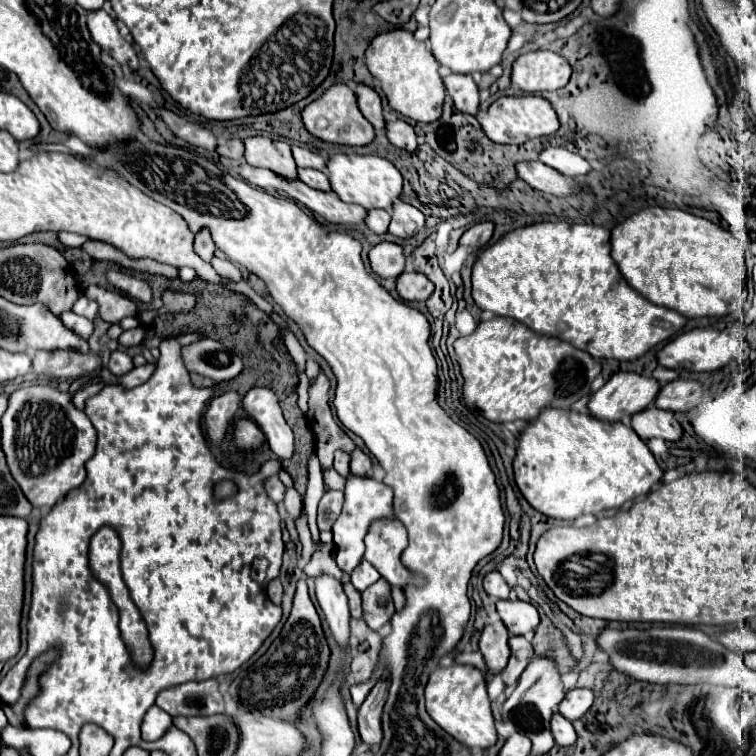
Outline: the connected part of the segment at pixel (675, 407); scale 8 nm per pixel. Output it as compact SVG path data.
M675 380L661 388L655 406L671 412L687 412L701 404L703 386L697 380Z

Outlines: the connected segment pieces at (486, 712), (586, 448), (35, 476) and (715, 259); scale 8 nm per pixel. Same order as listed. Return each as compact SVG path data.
M453 664L449 668L437 668L429 678L429 684L425 688L425 698L429 716L433 716L433 720L463 746L489 748L497 742L497 728L493 722L491 700L485 690L483 674L477 668L461 664Z
M543 410L541 416L521 432L517 456L513 460L515 482L525 500L541 514L557 520L575 520L583 514L599 514L609 508L619 508L625 502L647 494L653 484L663 476L653 452L641 440L631 426L621 422L603 422L591 414L579 414L573 410Z
M51 386L15 390L1 418L1 446L7 466L33 506L55 506L69 490L81 486L85 462L95 452L95 428L85 412L73 406L71 394Z
M651 206L619 224L611 232L611 246L611 256L617 260L617 266L631 288L635 288L649 302L671 308L687 318L727 316L741 310L747 300L747 266L743 248L731 236L731 232L701 216L683 212L679 208Z

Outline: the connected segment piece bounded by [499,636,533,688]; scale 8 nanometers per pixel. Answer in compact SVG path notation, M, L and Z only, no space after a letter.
M511 636L509 638L509 648L511 648L511 656L507 666L501 670L501 678L503 682L513 688L517 684L517 678L521 676L521 672L525 670L527 662L533 658L533 646L531 642L527 642L523 636Z

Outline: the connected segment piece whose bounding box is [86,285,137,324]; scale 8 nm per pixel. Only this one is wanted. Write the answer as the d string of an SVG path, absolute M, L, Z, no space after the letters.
M91 285L86 289L86 297L99 304L99 316L109 322L115 324L125 316L135 316L137 314L137 306L131 298L108 290L97 285Z

